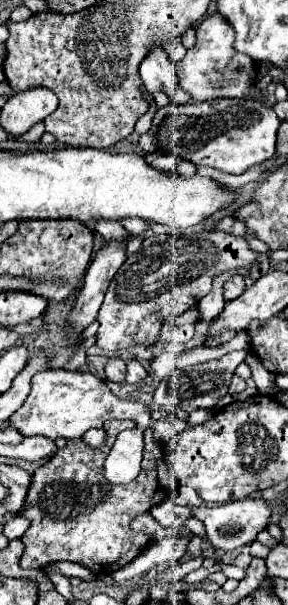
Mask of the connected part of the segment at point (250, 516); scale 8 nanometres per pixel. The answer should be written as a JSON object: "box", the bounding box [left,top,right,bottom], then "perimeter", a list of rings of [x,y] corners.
{"box":[186,498,271,552],"perimeter":[[[253,498],[221,504],[221,506],[215,506],[215,508],[205,505],[199,507],[187,505],[186,507],[194,513],[194,517],[204,523],[207,540],[223,552],[233,552],[235,548],[239,548],[243,544],[251,544],[255,540],[257,532],[267,528],[267,524],[269,524],[267,518],[269,518],[269,512],[271,512],[269,506],[263,500],[253,500]]]}

